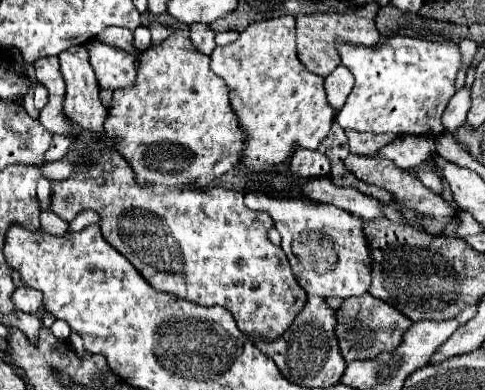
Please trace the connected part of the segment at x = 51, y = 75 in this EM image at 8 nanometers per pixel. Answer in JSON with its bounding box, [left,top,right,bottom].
[33,57,307,341]

